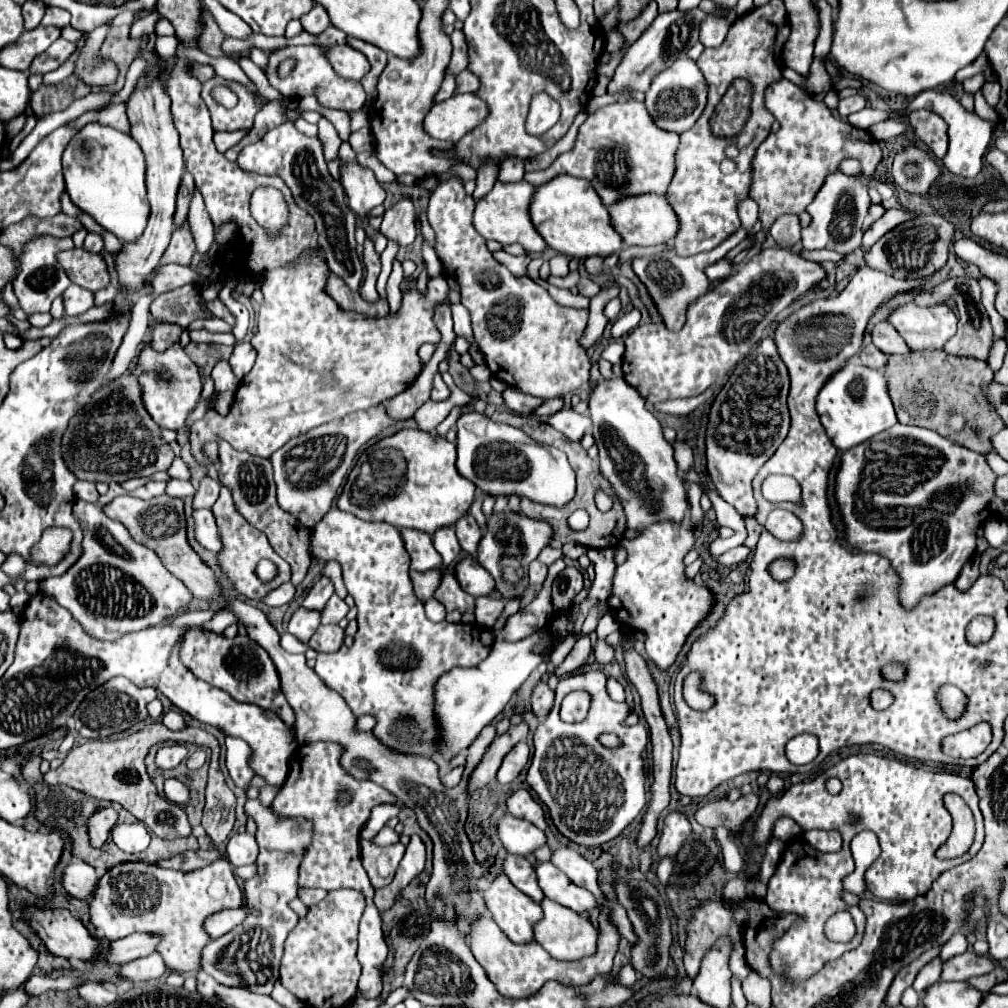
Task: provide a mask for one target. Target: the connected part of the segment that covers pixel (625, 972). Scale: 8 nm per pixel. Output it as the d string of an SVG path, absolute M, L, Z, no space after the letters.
M627 963L627 965L621 969L621 973L619 973L619 977L617 977L615 981L617 981L617 983L621 983L621 985L625 985L625 987L633 985L633 983L637 981L637 973L635 973L633 965L631 965L631 963Z

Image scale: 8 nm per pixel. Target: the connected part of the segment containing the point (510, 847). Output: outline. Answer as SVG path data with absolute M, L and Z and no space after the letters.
M505 815L499 821L497 831L499 831L499 839L501 839L503 847L513 855L525 857L547 841L547 837L541 829L537 829L535 825L531 825L525 819L515 819L513 815Z

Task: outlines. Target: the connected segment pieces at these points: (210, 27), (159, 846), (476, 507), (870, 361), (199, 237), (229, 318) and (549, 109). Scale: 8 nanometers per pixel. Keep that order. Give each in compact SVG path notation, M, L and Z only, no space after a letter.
M203 5L203 11L201 11L201 25L205 25L205 29L201 29L201 37L197 37L197 47L207 53L209 57L231 57L233 61L239 63L241 57L249 57L251 53L249 51L241 51L241 53L225 53L221 49L223 41L227 39L227 35L219 29L215 17L207 11L207 7Z
M153 835L149 851L139 853L137 859L145 861L145 863L155 863L157 859L169 859L169 857L173 857L177 853L187 851L187 849L197 849L197 839L193 835L183 837L183 839L173 839L173 841L159 839L157 835Z
M479 493L479 497L477 497L477 501L471 505L471 515L477 519L477 523L481 525L481 531L485 531L487 529L487 519L485 519L485 515L481 513L481 499L485 497L485 493Z
M873 345L873 347L869 347L869 353L859 353L859 359L863 361L863 365L867 365L867 367L871 367L871 369L881 369L881 367L885 365L885 361L887 361L887 355L881 353L881 351Z
M193 193L189 207L188 221L199 255L209 257L208 253L214 239L214 225L206 210L201 193Z
M210 302L207 303L207 309L210 310L210 312L230 324L232 327L235 325L234 317L231 315L231 313L228 311L228 309L223 305L222 302Z
M537 93L529 105L525 122L526 131L535 136L546 133L557 121L561 107L547 93Z

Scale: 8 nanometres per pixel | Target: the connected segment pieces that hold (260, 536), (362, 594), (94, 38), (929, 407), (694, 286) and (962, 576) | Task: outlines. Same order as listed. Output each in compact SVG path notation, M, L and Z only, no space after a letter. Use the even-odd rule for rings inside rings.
M221 487L221 493L219 493L219 499L215 501L213 505L213 515L215 515L215 521L217 521L217 527L219 527L219 537L221 537L221 545L223 549L219 551L217 555L217 565L221 567L221 571L225 573L225 577L231 581L233 589L247 597L247 599L263 599L269 591L273 591L275 587L279 587L281 583L289 581L291 577L291 567L287 561L283 561L269 545L265 533L257 531L253 525L249 525L235 509L233 505L233 499L231 499L231 493L227 487ZM261 559L269 559L277 565L277 577L271 579L271 581L261 581L255 573L255 567Z
M333 507L321 519L321 523L317 523L311 529L311 555L323 561L337 559L341 563L343 581L349 595L355 599L357 623L359 623L359 631L355 635L353 645L351 647L343 645L334 653L319 653L314 667L315 672L345 699L355 717L373 715L377 719L377 727L373 729L373 733L387 747L403 753L433 757L437 753L435 749L437 727L433 721L433 683L437 681L439 675L443 675L453 667L473 667L481 663L487 657L489 649L493 647L491 631L477 623L473 625L447 623L447 621L433 623L425 617L423 601L419 601L413 595L409 579L409 555L405 551L399 529L393 525L361 521L355 515Z
M101 25L87 35L87 41L75 61L75 71L73 71L73 75L77 75L85 85L97 89L109 89L119 75L117 65L111 59L103 57L99 51L107 31L109 27Z
M927 349L921 353L911 351L905 357L891 355L883 371L887 377L889 397L893 401L899 423L937 431L939 435L951 439L953 443L963 445L977 453L991 451L989 437L1001 431L1005 425L1001 417L993 413L993 409L985 401L977 397L981 385L993 379L993 371L985 361L971 359L971 357L953 357L943 349L939 349L937 353ZM951 413L965 415L967 427L961 433L953 433L951 429L947 429L947 419Z
M739 227L737 233L729 235L721 245L717 245L715 249L705 251L705 253L701 253L701 255L679 257L673 249L669 249L669 251L657 253L657 255L633 259L633 271L635 271L637 277L647 285L649 295L651 295L653 301L657 303L659 313L663 315L663 321L665 321L665 325L667 325L669 331L679 331L679 329L683 327L683 323L685 323L687 303L693 301L693 299L697 299L697 297L701 297L703 293L707 293L709 279L705 277L703 269L705 269L707 265L717 263L721 257L725 257L725 253L731 251L733 247L737 247L745 237L747 237L747 229L745 229L745 227Z
M973 557L965 567L963 567L963 571L959 573L959 577L957 577L957 581L955 581L955 585L957 585L957 589L969 589L973 583L975 583L975 579L979 577L979 557Z

